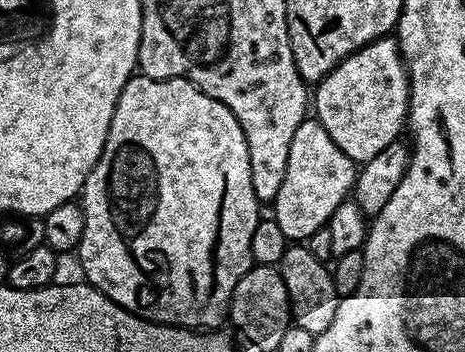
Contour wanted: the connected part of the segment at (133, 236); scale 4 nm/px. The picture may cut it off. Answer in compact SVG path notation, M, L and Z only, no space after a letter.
M131 76L124 84L118 97L118 103L108 128L106 143L98 163L86 177L86 183L80 191L80 205L85 216L84 232L76 251L76 257L82 261L85 281L95 286L104 296L111 298L120 308L145 318L147 322L160 322L163 326L181 326L183 328L218 328L228 318L228 303L232 293L232 280L242 277L250 258L252 232L260 221L260 203L250 183L250 157L248 144L236 116L220 100L205 94L199 86L187 78L147 78Z

